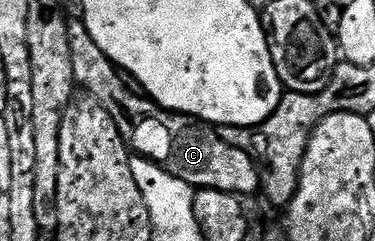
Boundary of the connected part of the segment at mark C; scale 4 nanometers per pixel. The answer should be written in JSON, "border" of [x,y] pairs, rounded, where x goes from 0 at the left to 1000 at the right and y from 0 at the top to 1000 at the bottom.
{"border":[[[195,95],[181,137],[205,353],[296,473],[360,643],[405,664],[464,739],[485,739],[485,755],[525,788],[557,780],[627,797],[643,822],[664,822],[661,813],[696,793],[693,701],[672,635],[635,606],[613,606],[568,519],[547,515],[520,481],[445,465],[381,394],[355,394],[309,270],[293,241],[283,241],[283,224],[272,224],[272,207],[261,207],[261,174],[240,158],[224,95]]]}

